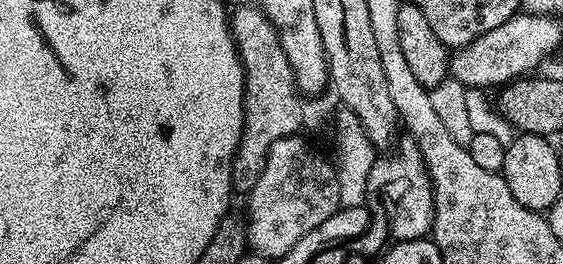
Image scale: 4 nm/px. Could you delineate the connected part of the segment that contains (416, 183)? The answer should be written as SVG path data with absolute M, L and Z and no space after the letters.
M411 138L399 141L397 156L381 155L370 170L369 189L380 195L380 208L384 211L384 220L388 223L388 232L393 241L423 240L432 231L434 222L434 194L432 179L418 146Z

